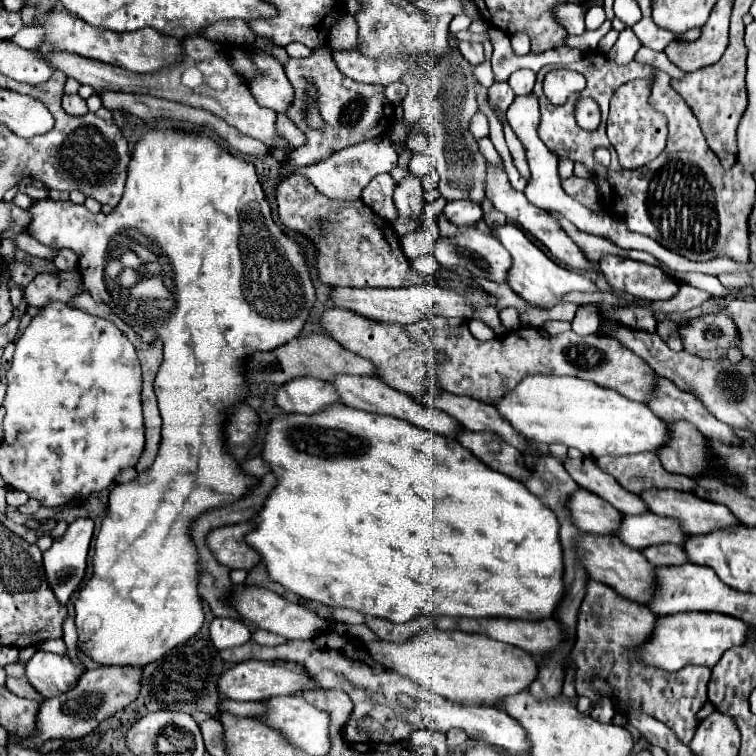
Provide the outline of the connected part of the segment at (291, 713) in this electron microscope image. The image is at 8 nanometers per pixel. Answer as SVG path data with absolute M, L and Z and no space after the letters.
M272 697L264 701L268 705L268 713L262 717L270 727L282 731L296 747L300 747L308 755L326 755L330 751L330 715L302 697Z

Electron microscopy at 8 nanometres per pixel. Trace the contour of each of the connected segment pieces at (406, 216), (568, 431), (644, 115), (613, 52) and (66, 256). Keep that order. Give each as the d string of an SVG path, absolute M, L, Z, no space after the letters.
M412 173L396 187L394 205L396 205L396 211L398 211L398 217L392 223L392 227L394 227L394 231L400 239L404 235L416 231L416 221L422 215L422 209L426 205L422 195L424 195L422 181L418 177L414 177Z
M528 375L514 391L496 403L496 409L528 441L546 445L562 443L580 449L592 459L602 455L658 451L670 437L668 423L656 417L646 403L626 399L612 389L604 389L578 377Z
M652 79L630 81L622 85L610 101L608 139L616 149L619 162L625 169L643 167L654 160L654 157L658 157L660 151L664 151L666 139L658 139L658 127L662 127L660 117L658 117L658 111L652 109L652 105L648 103L650 87L652 87Z
M628 27L624 31L620 31L618 41L614 43L614 47L608 51L608 59L616 61L618 65L626 65L634 59L636 51L642 47L640 39L634 35L634 31Z
M60 249L53 263L60 271L72 271L78 269L78 257L70 249Z

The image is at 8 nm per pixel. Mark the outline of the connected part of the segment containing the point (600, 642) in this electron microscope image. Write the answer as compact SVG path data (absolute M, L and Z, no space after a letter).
M588 581L586 599L582 601L578 611L576 643L568 655L568 661L564 661L564 671L570 665L576 667L576 693L588 697L592 703L602 697L602 693L596 693L592 689L592 677L608 681L612 693L616 693L616 701L620 701L624 709L644 711L650 717L664 721L664 725L668 725L676 733L676 737L680 737L680 741L688 745L694 737L696 725L700 723L696 713L708 699L706 691L710 669L690 665L688 669L668 673L664 669L652 669L652 665L640 665L640 661L632 657L632 649L636 649L640 641L648 641L648 633L652 633L652 625L656 625L656 621L658 617L656 613L652 613L652 609L618 595L604 583Z

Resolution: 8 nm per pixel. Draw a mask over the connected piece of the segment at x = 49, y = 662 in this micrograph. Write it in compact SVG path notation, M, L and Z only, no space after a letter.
M36 651L26 663L26 677L32 687L44 697L58 697L60 693L74 689L74 683L86 669L74 663L68 655L54 655Z

